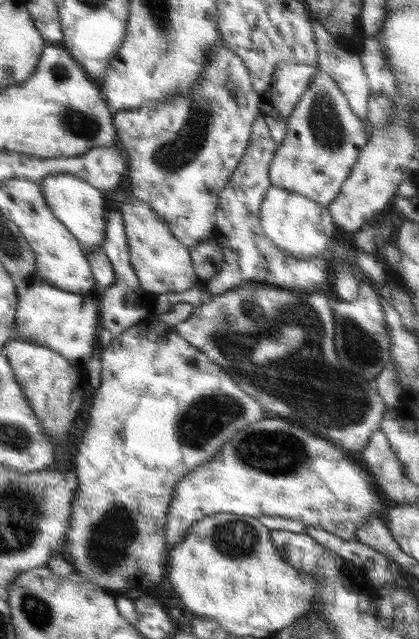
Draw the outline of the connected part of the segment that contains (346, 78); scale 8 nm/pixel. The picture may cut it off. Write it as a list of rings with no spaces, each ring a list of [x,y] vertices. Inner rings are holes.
[[[313,20],[312,31],[318,47],[318,66],[340,87],[352,112],[367,123],[370,87],[359,54],[348,52],[332,37],[324,25]]]

